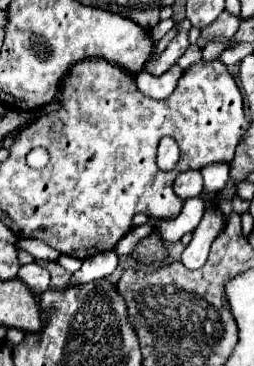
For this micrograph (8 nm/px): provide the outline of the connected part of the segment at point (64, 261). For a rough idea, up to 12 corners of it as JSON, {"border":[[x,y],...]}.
{"border":[[61,255],[57,262],[73,274],[80,269],[83,260]]}

